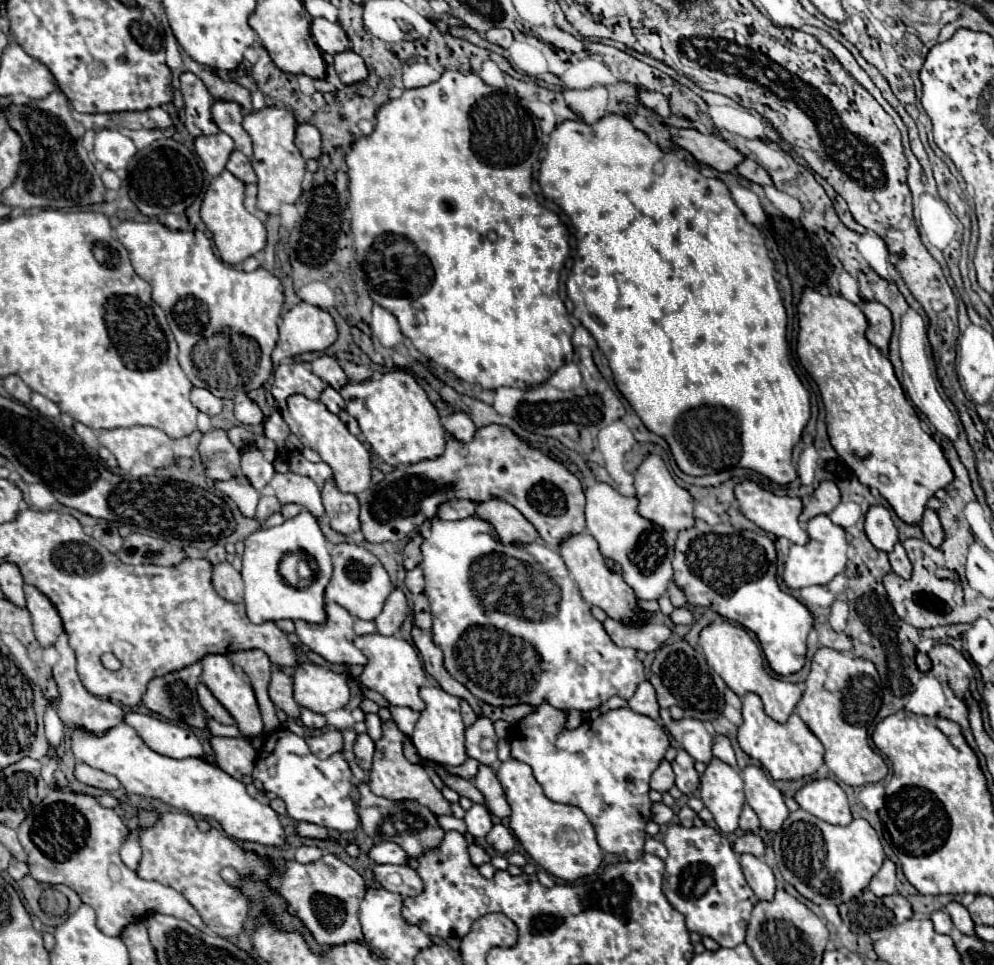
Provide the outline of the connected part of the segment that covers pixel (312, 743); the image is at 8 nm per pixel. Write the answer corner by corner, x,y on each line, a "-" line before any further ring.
325,731
317,737
305,737
305,743
313,751
313,755
317,755
319,759
327,759
343,749
343,735
341,731

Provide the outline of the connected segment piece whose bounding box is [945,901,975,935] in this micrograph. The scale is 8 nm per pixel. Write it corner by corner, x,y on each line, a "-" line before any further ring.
947,903
945,905
945,911
949,913
949,917
951,917
951,921
953,921
953,925
961,931
961,933
965,933
965,935
973,935
975,931
973,931
973,921
971,921
971,917
969,917
969,911
961,905
961,903

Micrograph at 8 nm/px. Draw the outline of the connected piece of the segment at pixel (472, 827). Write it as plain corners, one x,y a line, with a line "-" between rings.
473,805
463,821
467,823
467,831
473,835
473,837
485,837
489,833
489,829
493,827
493,821
491,821
491,815
489,811
483,807
483,805

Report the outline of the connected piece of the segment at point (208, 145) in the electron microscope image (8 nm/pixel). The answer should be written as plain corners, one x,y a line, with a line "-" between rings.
225,133
207,135
207,137
201,135
195,139
195,153
205,163
207,173
213,177
217,177
225,169
231,151
233,151
233,139

